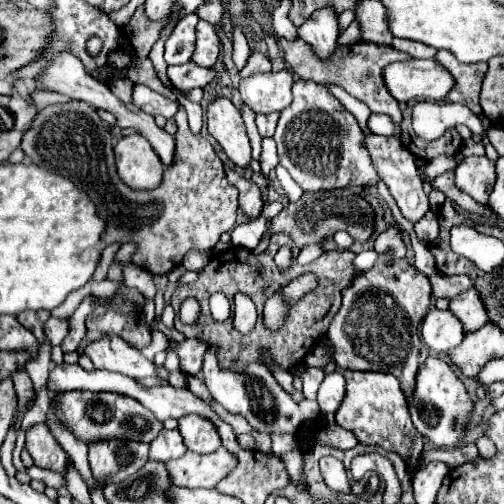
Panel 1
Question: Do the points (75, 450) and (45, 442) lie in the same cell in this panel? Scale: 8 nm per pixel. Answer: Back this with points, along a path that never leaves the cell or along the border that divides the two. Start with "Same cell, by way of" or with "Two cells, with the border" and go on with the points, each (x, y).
Two cells, with the border (45, 423), (67, 454), (68, 464)

